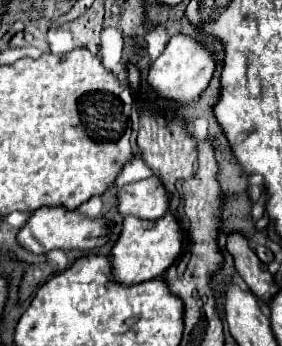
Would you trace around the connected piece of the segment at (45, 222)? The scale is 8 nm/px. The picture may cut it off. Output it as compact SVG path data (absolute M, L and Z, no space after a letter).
M62 206L56 208L38 208L30 214L24 228L16 234L16 240L22 248L26 248L32 254L46 254L50 250L92 250L98 246L98 238L108 232L106 220L88 220L78 210L66 210Z

